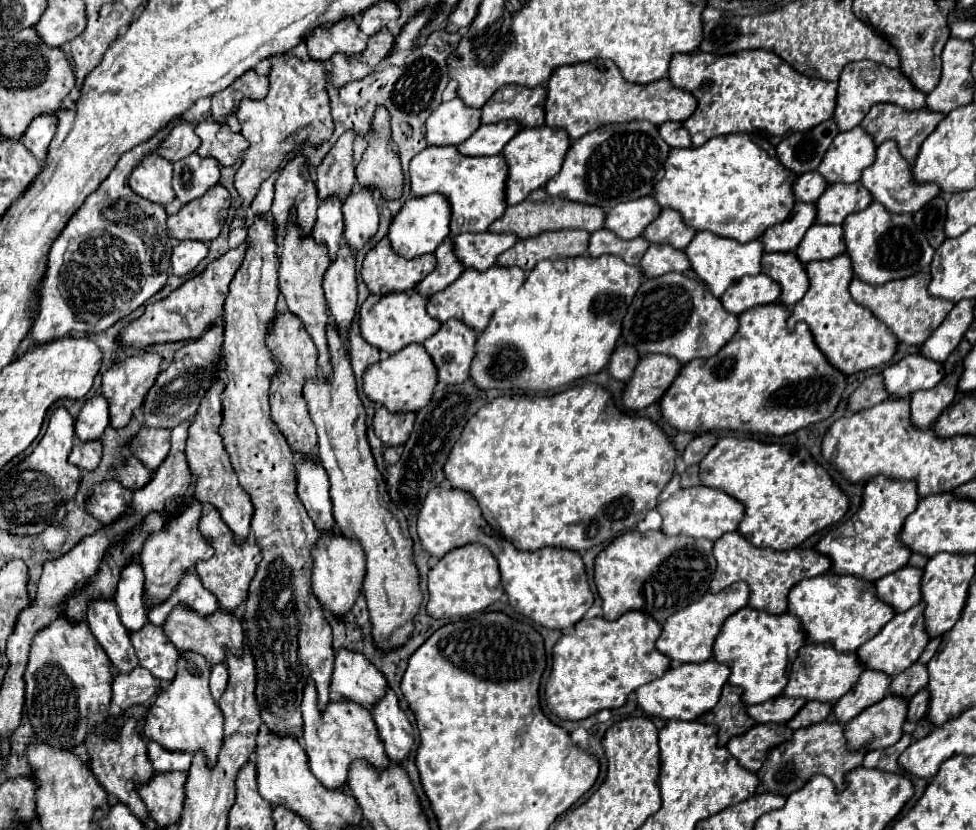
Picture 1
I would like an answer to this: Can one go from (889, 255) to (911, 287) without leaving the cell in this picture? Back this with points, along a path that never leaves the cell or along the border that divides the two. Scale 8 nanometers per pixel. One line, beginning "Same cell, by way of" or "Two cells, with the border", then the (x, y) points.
Two cells, with the border (854, 278), (869, 285), (884, 285), (889, 281), (905, 280), (907, 277), (917, 276), (917, 273), (930, 272)

